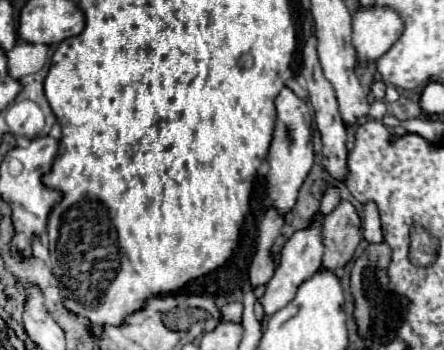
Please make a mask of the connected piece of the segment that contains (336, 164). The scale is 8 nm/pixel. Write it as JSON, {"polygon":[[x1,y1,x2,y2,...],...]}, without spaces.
{"polygon":[[310,36,304,44,304,50,302,50,302,74,308,82,308,92,310,92,310,102,314,106,314,118,316,118,316,126,322,134,322,152,324,152,324,166,326,170,332,174,332,178,336,180,344,180,346,174,348,174,348,168,346,168,346,158,348,158,348,152,346,152,346,138,348,138,348,132,346,132,346,126,340,118,340,112,338,112,338,102,336,102,336,94,334,94,334,88,332,84,324,78,322,74,322,68,320,68,320,60,316,56,316,38]]}

